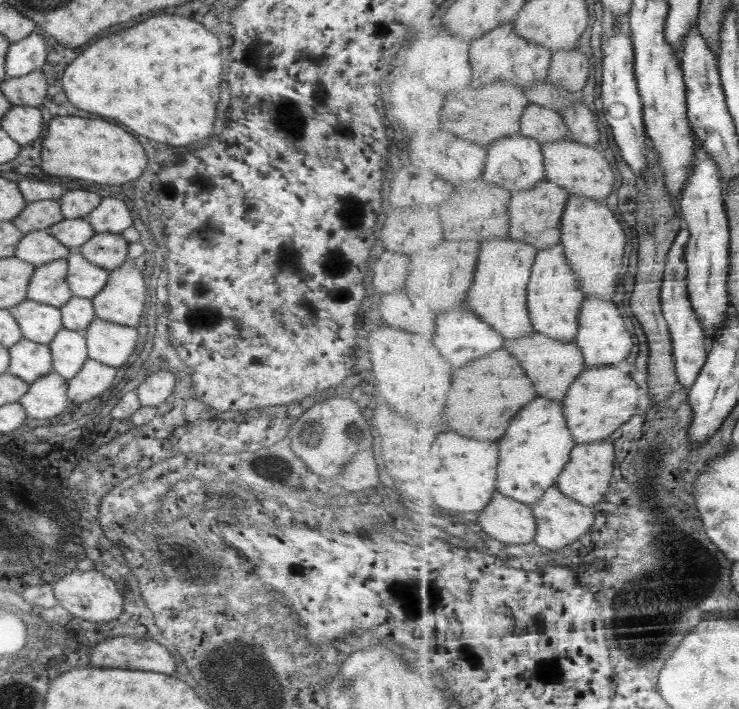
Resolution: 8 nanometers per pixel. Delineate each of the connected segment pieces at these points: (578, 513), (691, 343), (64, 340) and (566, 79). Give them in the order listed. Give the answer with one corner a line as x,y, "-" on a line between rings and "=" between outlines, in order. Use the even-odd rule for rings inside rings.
558,486
550,487
544,498
535,504
533,509
539,524
535,542
538,542
540,547
546,546
552,550
558,550
558,548
578,542
584,534
590,532
590,528
594,526
594,520
596,520
596,512
592,510
591,506
582,504
579,500
568,496
=
688,226
682,229
678,235
669,256
662,292
663,311
673,334
677,373
679,374
679,382
682,389
686,387
693,388
704,370
711,353
708,347
709,334
706,333
704,320
701,320
700,313
693,307
693,298
690,297
689,291
690,266
688,262
688,248
692,238
693,235
=
66,328
56,333
49,344
52,353
53,371
70,380
78,374
88,359
87,344
83,333
=
580,49
553,53
553,66
549,70
549,79
574,94
583,94
590,80
592,65
588,56

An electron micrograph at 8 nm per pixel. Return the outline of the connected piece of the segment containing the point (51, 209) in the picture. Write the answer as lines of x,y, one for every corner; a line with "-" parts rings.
37,200
27,203
22,212
12,218
11,222
26,234
32,231
44,231
62,219
64,215
57,201

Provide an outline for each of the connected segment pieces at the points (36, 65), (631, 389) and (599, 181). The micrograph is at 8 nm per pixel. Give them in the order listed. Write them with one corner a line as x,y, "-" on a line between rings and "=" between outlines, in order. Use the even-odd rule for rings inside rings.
31,32
18,42
9,43
6,51
5,73
21,77
32,71
44,71
47,66
48,45
44,36
=
602,365
590,367
582,372
577,382
570,387
563,402
565,413
575,439
581,444
598,443
610,439
610,436
636,414
640,388
632,378
631,370
625,365
=
572,136
568,139
546,143
543,148
546,157
547,178
567,188
572,195
584,195
606,202
607,197
614,192
616,176
614,176
610,162
606,160
604,149
578,142

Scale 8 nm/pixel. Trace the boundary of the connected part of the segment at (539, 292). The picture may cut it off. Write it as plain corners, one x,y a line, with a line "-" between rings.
563,243
539,251
529,288
530,312
534,318
536,330
556,340
576,343
578,334
581,332
581,312
587,296
582,292
581,283
578,276
574,274
574,268
570,266

